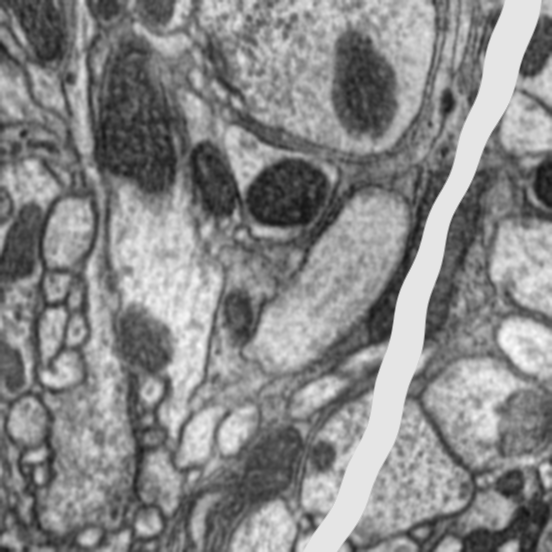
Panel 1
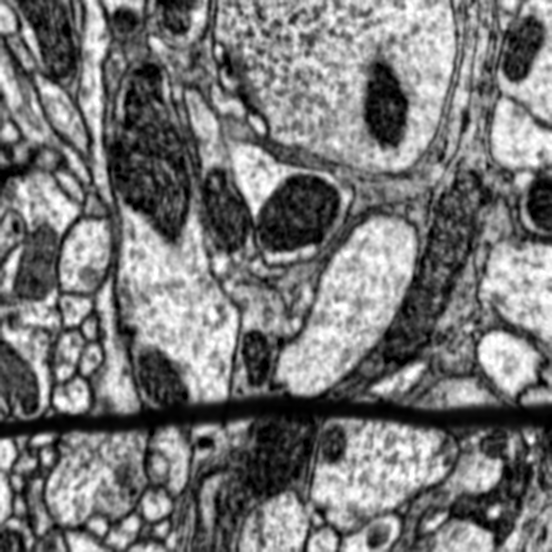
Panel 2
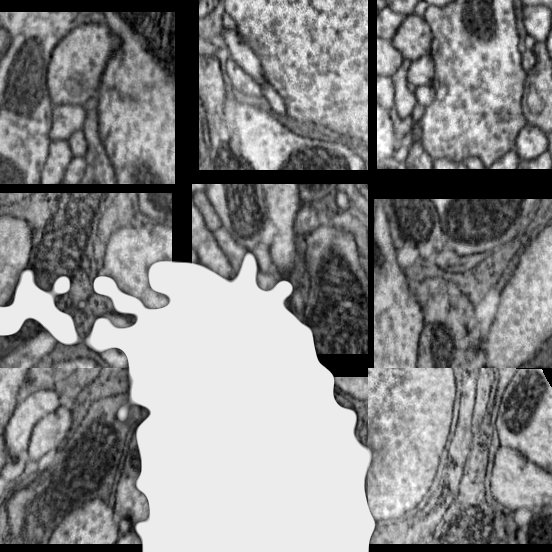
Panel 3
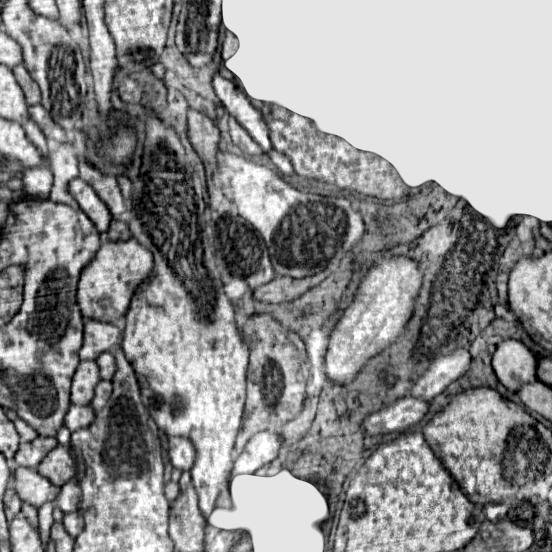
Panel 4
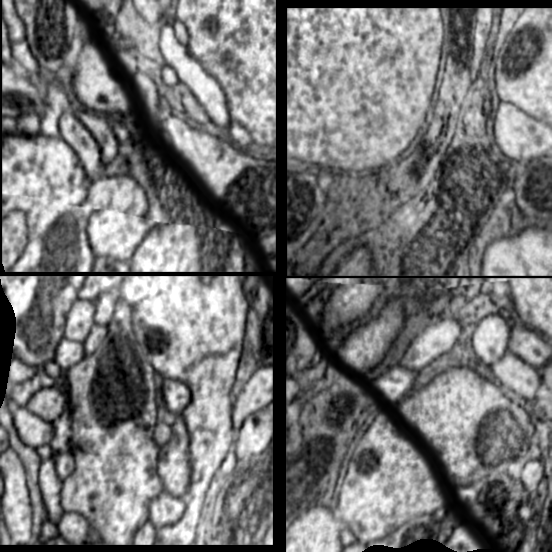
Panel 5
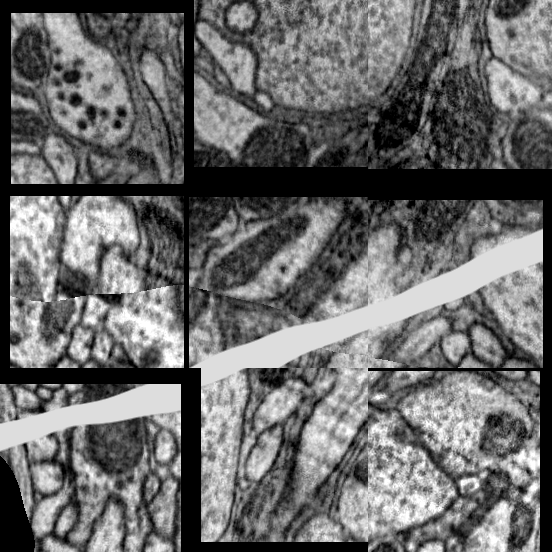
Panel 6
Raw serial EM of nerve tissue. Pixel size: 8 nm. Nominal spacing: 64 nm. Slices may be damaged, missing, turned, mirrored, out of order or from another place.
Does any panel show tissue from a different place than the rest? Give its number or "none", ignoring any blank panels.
none

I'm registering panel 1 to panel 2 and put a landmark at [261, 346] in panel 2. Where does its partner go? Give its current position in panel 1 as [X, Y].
[242, 309]

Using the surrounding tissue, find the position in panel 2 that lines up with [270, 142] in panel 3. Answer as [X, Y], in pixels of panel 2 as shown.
[256, 173]

